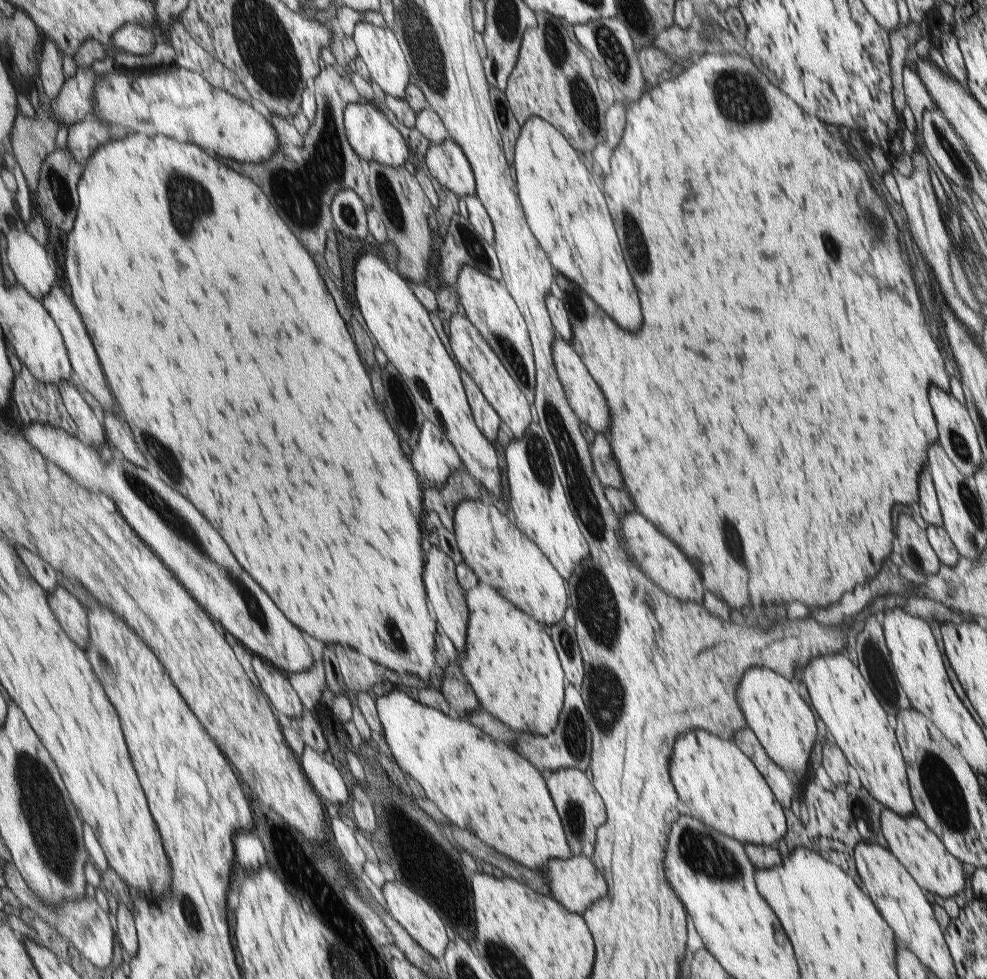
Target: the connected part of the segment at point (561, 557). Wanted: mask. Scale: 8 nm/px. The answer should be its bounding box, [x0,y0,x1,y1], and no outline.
[506,422,590,579]

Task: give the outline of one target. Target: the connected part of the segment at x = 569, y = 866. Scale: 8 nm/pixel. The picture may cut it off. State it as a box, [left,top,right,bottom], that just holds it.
[543,855,607,912]

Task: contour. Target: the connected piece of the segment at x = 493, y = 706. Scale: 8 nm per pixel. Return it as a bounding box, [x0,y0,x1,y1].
[458,580,564,735]

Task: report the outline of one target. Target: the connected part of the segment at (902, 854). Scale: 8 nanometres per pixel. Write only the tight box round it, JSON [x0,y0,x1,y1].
[880,807,964,899]

